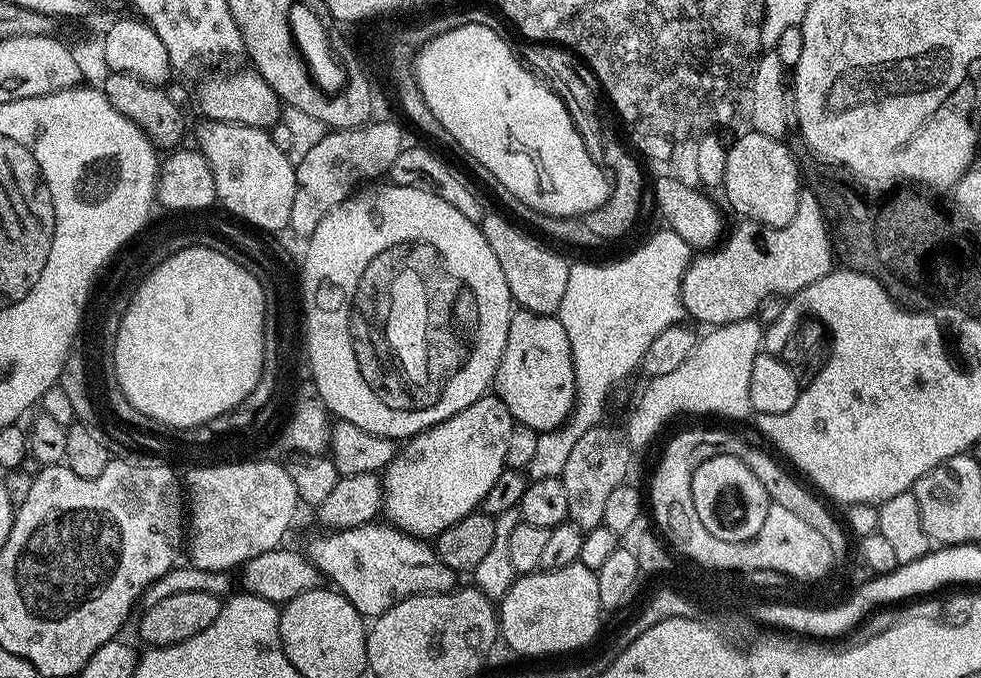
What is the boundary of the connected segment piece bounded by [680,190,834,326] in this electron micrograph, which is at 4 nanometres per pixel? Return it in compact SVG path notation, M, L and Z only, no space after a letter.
M807 190L801 191L798 210L794 210L794 218L790 218L786 226L765 228L755 220L740 222L732 233L729 231L723 237L719 246L693 255L692 261L684 271L684 277L680 279L680 300L684 303L685 313L689 317L693 316L700 324L708 324L704 326L729 324L755 317L756 307L767 296L788 298L801 292L803 288L809 288L811 284L818 282L818 278L822 278L834 268L834 264L828 260L827 244L824 241L824 234L828 229L822 210L818 206L818 198L814 198L814 194Z

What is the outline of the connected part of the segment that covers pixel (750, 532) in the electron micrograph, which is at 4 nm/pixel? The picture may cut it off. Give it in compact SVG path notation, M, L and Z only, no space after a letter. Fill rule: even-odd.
M711 456L702 460L692 475L692 497L702 526L706 526L714 538L722 538L722 542L746 542L754 538L754 534L762 530L762 522L766 522L770 503L762 482L758 482L750 466L733 456Z

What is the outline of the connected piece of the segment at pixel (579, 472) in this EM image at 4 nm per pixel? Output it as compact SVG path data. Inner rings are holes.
M599 424L582 434L582 438L570 450L570 458L566 458L566 470L562 470L560 481L566 486L566 506L568 507L568 520L576 524L581 530L599 528L603 525L606 512L606 501L618 485L629 479L628 467L632 464L634 450L628 440L627 433L620 427L614 428Z

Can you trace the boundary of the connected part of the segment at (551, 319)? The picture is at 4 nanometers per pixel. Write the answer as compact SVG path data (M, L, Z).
M513 311L506 350L502 350L502 362L498 362L494 395L510 410L515 423L530 426L538 433L552 432L568 419L576 404L574 358L559 315Z

